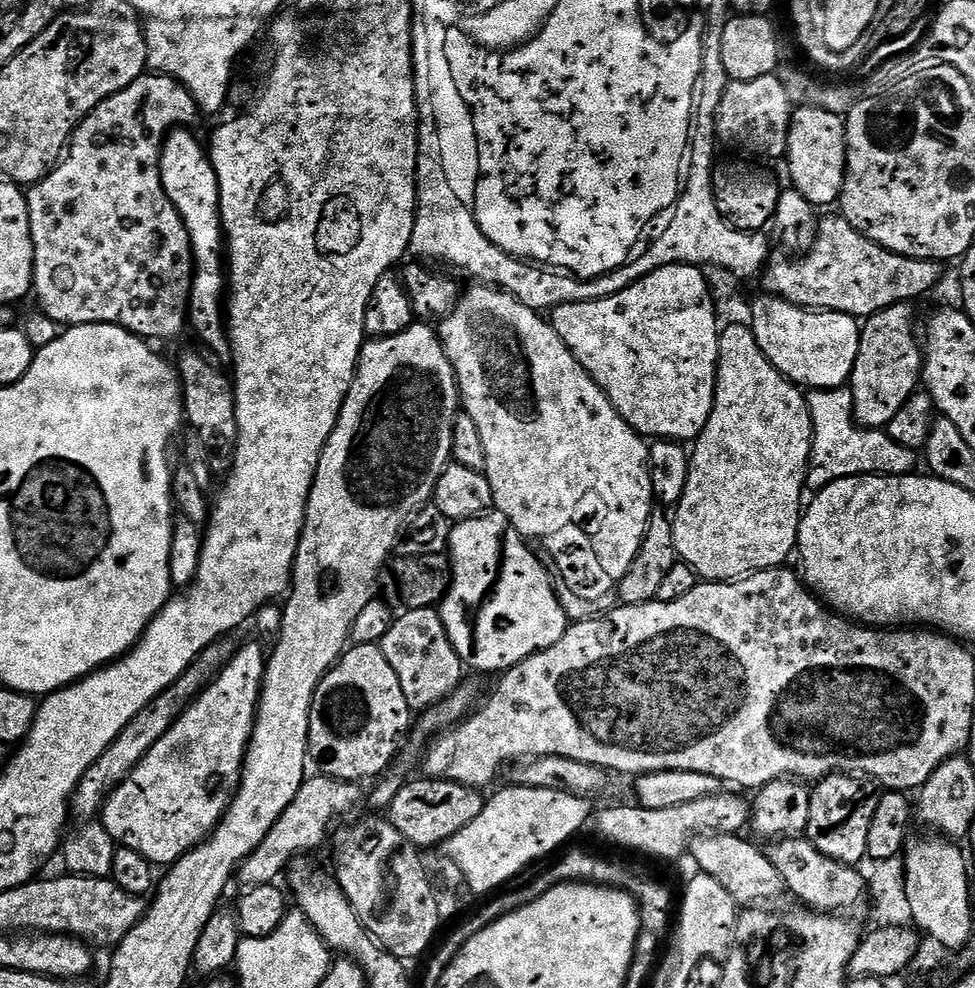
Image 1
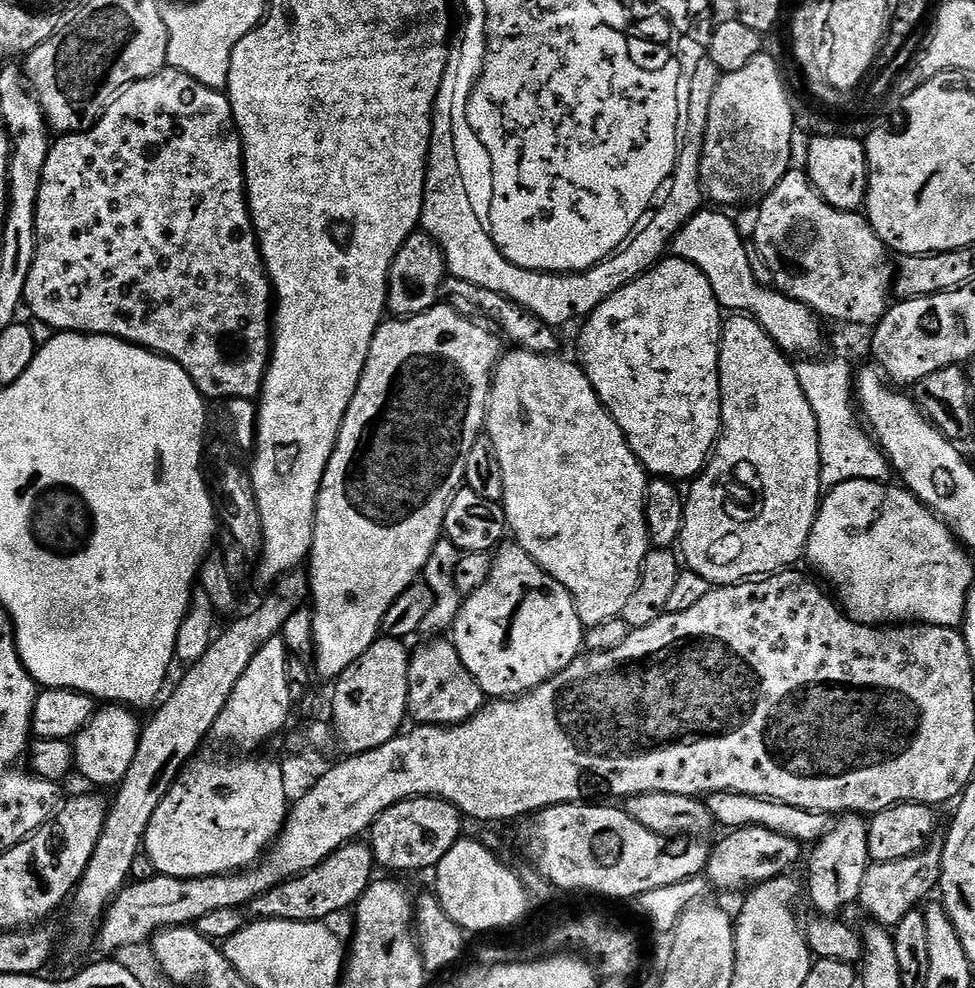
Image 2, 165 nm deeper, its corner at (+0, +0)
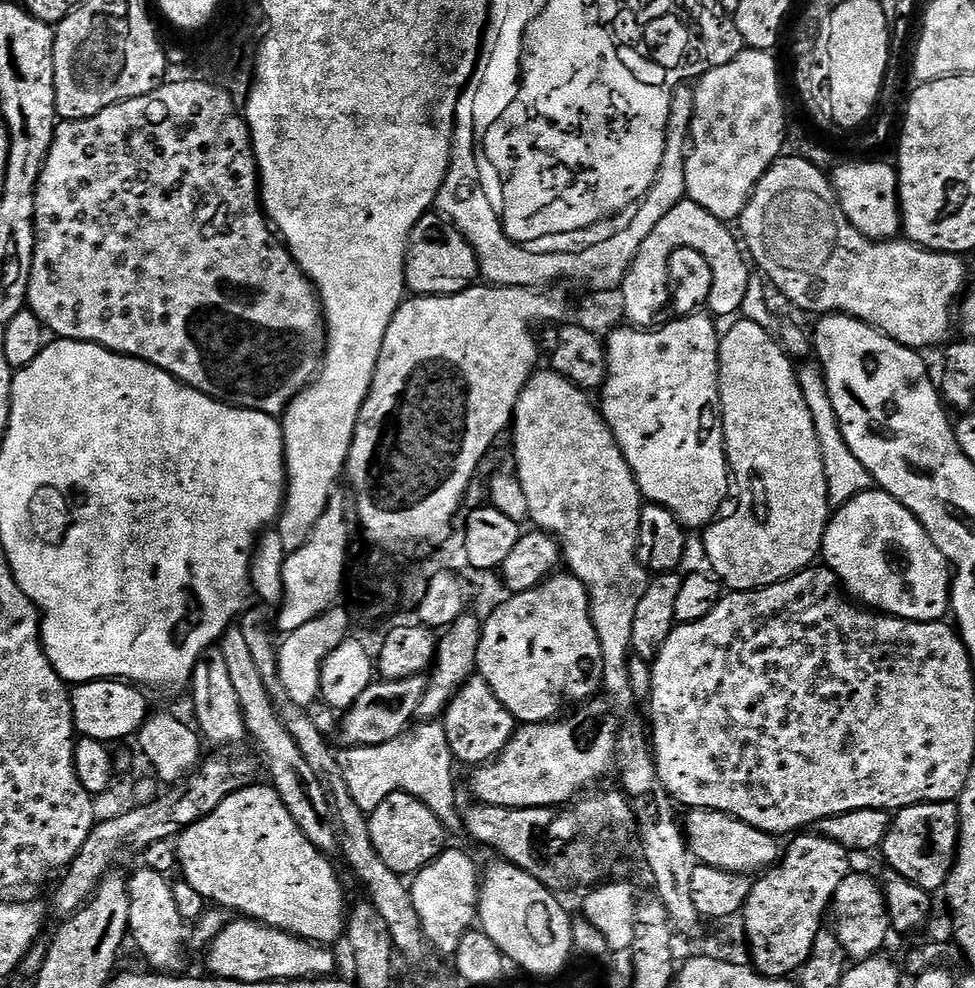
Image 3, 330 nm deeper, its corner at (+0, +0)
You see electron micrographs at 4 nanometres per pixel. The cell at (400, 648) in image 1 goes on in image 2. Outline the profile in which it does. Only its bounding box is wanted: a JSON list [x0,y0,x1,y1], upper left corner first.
[408,638,486,725]

